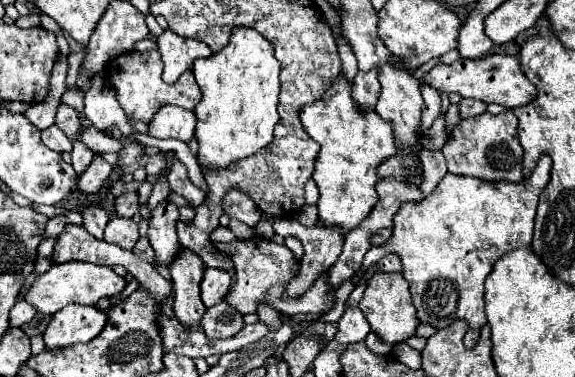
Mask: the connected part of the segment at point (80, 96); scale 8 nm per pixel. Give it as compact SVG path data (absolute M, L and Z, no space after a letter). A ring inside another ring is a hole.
M72 89L72 91L64 91L64 95L62 95L62 103L66 103L66 105L70 105L70 107L74 107L78 113L80 113L80 117L82 117L82 125L84 127L88 127L90 125L90 121L84 117L84 93L82 91L78 91L78 89Z

